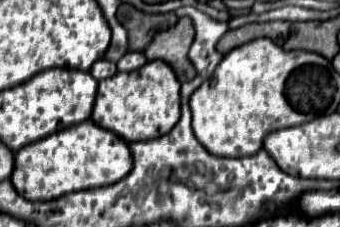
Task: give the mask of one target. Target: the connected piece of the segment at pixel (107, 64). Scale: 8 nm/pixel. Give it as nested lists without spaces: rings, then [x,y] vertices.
[[[99,59],[97,63],[93,63],[93,67],[89,69],[89,73],[91,73],[93,79],[101,81],[101,79],[113,77],[113,75],[117,73],[117,67],[115,67],[115,63],[111,63],[111,61],[107,61],[107,59]]]

